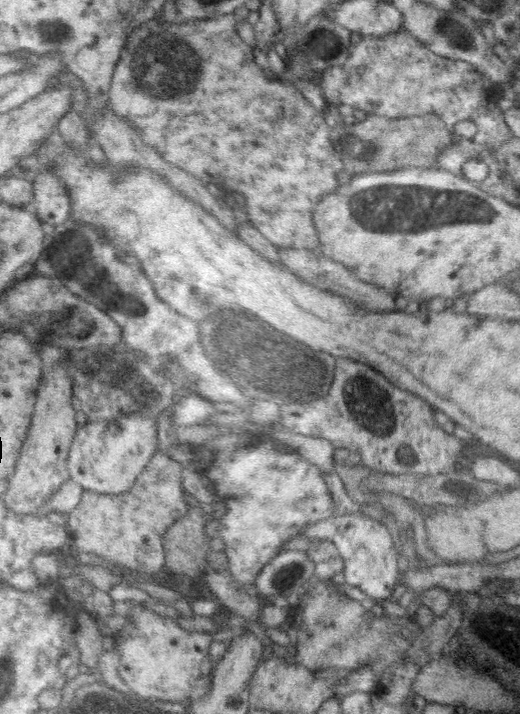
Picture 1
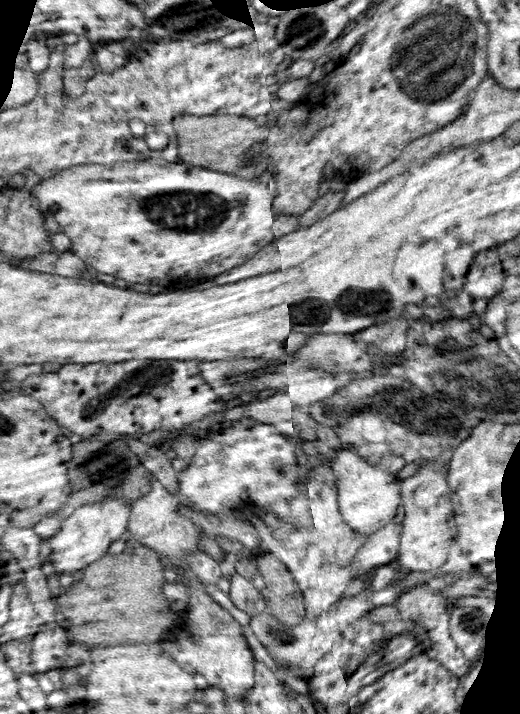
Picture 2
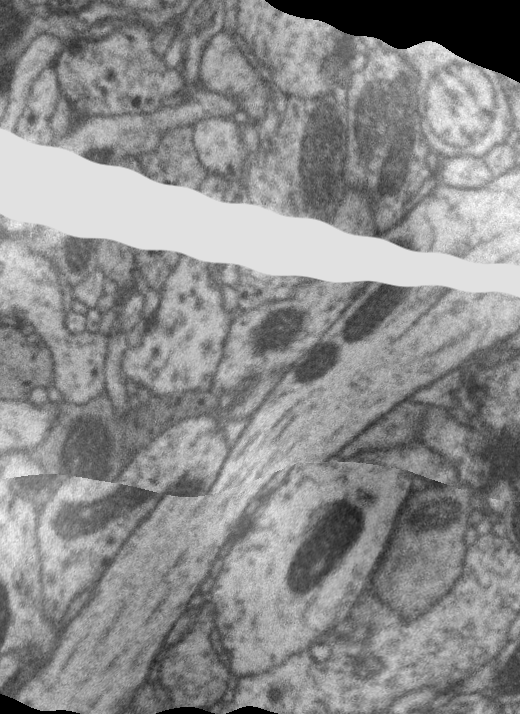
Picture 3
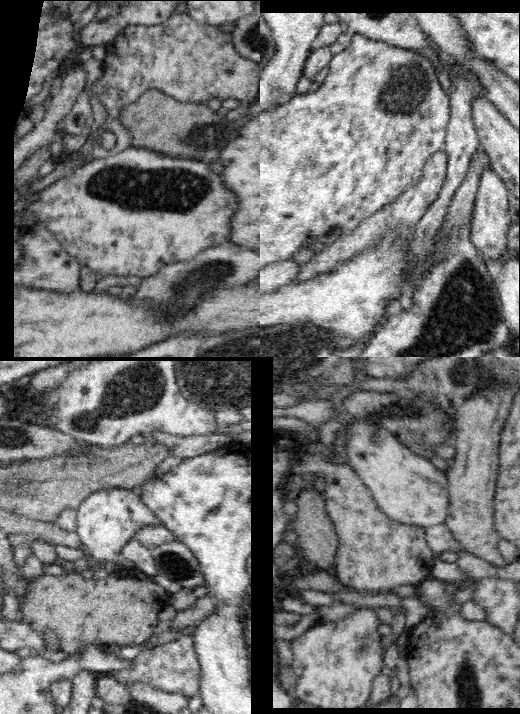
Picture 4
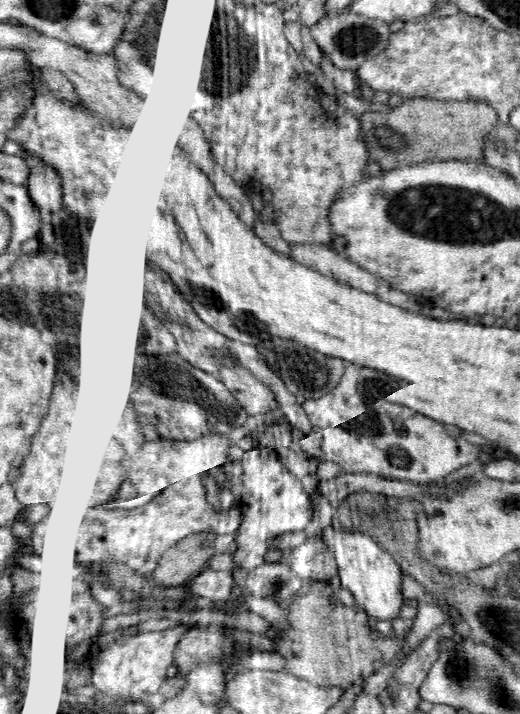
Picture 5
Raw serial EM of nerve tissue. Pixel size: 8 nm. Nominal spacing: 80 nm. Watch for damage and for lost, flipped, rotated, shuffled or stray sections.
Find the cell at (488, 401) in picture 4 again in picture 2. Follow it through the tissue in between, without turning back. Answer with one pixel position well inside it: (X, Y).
(425, 545)

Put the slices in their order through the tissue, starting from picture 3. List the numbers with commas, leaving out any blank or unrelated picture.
3, 2, 5, 1, 4

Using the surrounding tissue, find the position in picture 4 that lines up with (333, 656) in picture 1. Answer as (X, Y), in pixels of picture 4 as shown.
(115, 632)

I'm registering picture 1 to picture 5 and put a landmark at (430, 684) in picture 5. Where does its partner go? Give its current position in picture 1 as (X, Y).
(422, 681)

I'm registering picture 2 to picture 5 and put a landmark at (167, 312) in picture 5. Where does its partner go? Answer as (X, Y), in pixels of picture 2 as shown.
(399, 337)

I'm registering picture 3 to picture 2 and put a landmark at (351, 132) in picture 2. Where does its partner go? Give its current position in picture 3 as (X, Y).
(503, 410)

